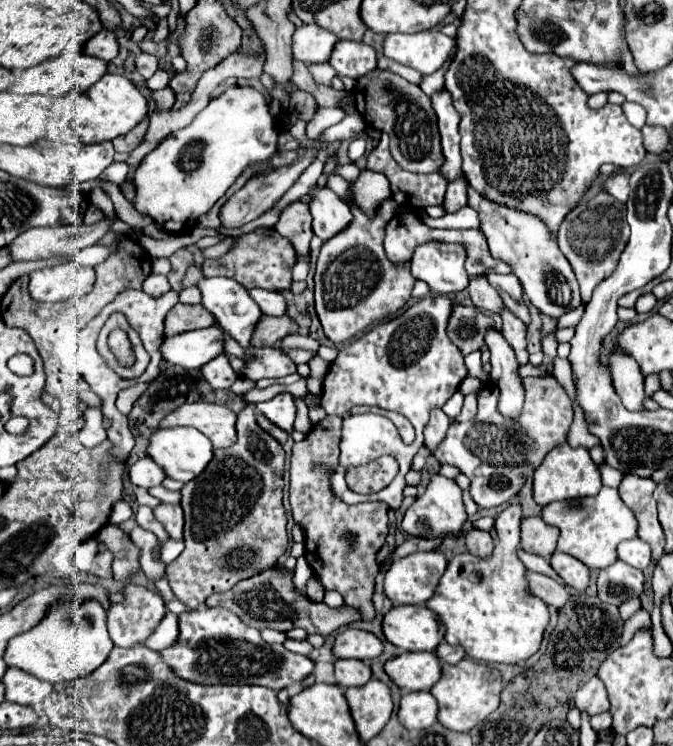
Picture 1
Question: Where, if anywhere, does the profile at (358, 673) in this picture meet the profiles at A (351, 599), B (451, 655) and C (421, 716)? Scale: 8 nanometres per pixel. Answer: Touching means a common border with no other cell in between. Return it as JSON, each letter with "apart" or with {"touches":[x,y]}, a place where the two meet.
{"A":"apart","B":"apart","C":"apart"}

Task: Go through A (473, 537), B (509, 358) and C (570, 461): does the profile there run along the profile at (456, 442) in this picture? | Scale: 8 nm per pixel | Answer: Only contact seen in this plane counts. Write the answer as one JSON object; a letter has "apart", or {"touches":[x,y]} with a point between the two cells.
{"A":"apart","B":{"touches":[501,414]},"C":{"touches":[546,455]}}

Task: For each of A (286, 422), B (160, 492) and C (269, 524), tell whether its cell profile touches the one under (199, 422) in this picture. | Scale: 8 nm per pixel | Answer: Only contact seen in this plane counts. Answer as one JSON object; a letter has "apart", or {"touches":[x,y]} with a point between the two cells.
{"A":"apart","B":"apart","C":{"touches":[235,433]}}

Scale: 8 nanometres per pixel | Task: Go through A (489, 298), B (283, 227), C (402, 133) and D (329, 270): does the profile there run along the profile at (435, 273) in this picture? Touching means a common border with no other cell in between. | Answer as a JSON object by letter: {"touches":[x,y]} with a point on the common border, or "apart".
{"A":{"touches":[467,284]},"B":"apart","C":"apart","D":{"touches":[411,272]}}

